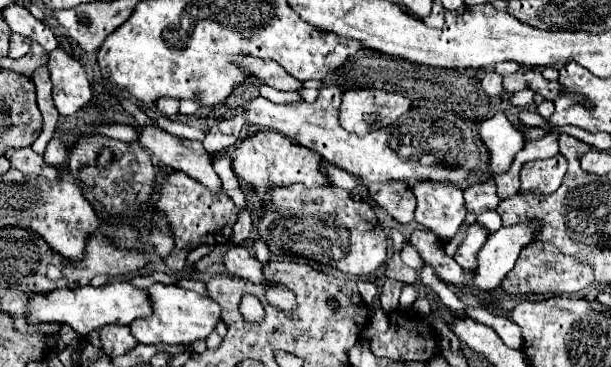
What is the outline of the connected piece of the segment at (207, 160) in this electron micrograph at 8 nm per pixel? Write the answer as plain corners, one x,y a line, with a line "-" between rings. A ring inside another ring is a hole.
144,126
138,132
140,146
150,150
150,154
154,154
160,164
188,174
212,192
224,192
222,180
214,172
212,158
204,150
202,142
172,136
156,126

